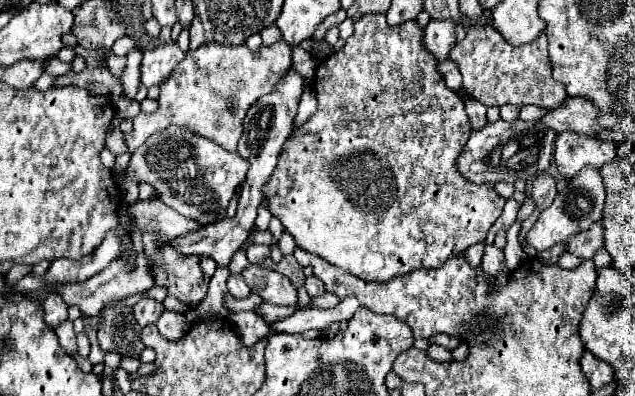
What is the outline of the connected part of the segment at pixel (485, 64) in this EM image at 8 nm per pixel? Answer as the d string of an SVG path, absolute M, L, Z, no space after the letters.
M492 24L482 28L468 30L462 42L456 42L450 50L450 60L458 64L462 74L462 90L472 98L480 100L484 106L540 106L540 108L558 108L566 100L564 84L552 78L552 66L548 60L548 40L546 34L540 34L536 40L524 46L508 44Z

